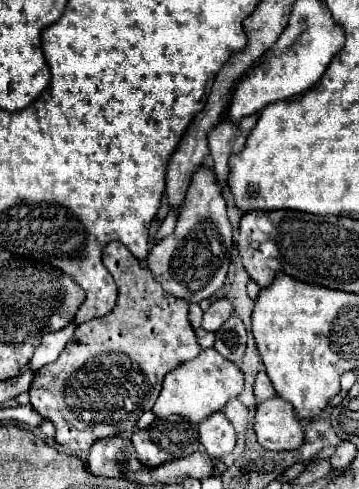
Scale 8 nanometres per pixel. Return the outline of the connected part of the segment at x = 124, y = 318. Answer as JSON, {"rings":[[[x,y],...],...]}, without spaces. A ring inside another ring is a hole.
{"rings":[[[109,242],[103,248],[103,264],[119,286],[115,310],[103,318],[93,318],[77,326],[73,340],[67,342],[55,362],[35,372],[29,388],[31,406],[45,420],[53,422],[57,430],[55,440],[67,452],[89,450],[91,444],[99,438],[131,434],[137,428],[141,414],[153,408],[165,374],[201,352],[201,346],[197,344],[195,332],[187,318],[189,302],[173,298],[173,294],[165,294],[161,284],[153,278],[151,270],[141,268],[139,260],[121,242]]]}

